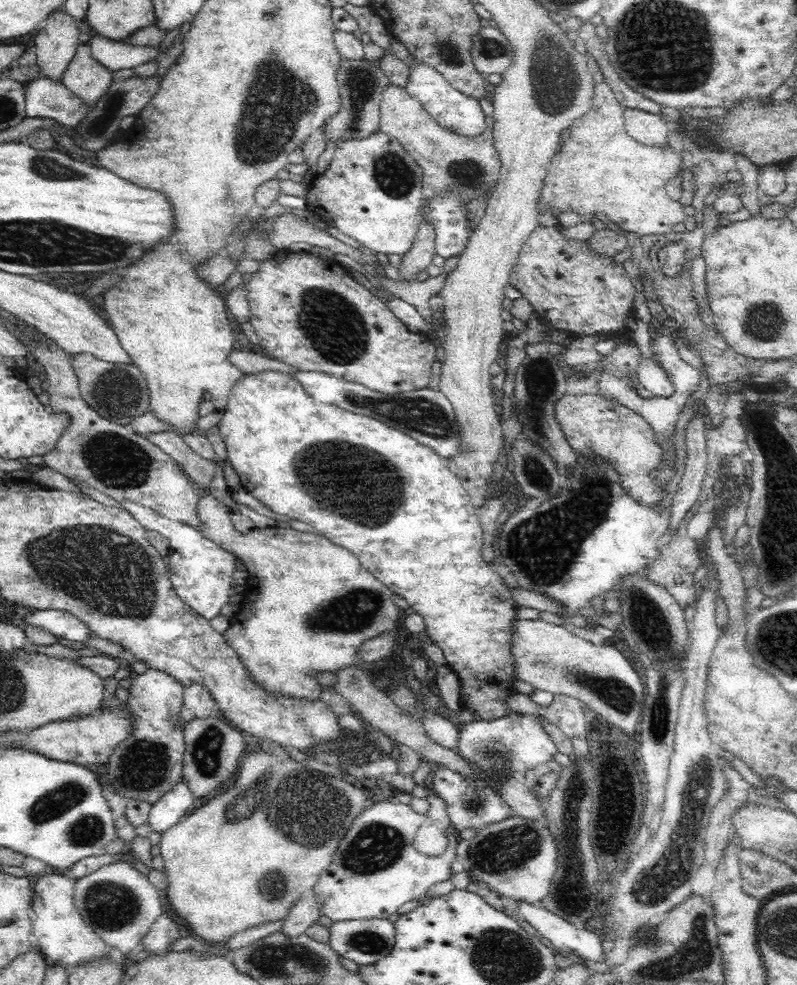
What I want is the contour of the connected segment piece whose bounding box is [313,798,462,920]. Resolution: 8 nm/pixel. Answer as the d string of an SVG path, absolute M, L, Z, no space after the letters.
M394 798L366 807L354 819L330 866L320 874L320 880L313 887L327 900L324 915L332 920L388 918L402 904L417 899L422 901L432 885L448 880L452 874L452 862L456 860L456 846L462 838L458 830L451 827L450 844L444 854L426 856L418 852L413 840L418 827L428 820L428 812L420 814L410 803L403 804Z

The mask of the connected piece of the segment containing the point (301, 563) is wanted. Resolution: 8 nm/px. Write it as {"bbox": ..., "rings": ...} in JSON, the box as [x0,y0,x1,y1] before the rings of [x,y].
{"bbox":[198,496,400,700],"rings":[[[210,496],[199,500],[198,514],[204,521],[204,536],[223,550],[234,552],[248,572],[240,609],[232,616],[231,627],[222,635],[240,653],[252,675],[268,689],[276,689],[292,697],[318,700],[321,691],[309,677],[312,673],[334,672],[354,664],[354,653],[362,644],[394,631],[399,624],[400,608],[394,604],[388,588],[364,569],[356,556],[332,544],[325,536],[278,526],[253,528],[246,536],[239,536],[231,530],[225,510]]]}

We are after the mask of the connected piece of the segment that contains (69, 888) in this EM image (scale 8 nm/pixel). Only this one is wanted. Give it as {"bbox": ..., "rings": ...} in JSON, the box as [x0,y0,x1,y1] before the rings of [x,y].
{"bbox":[31,872,109,966],"rings":[[[62,872],[62,874],[47,874],[40,877],[34,886],[31,897],[33,934],[38,939],[38,945],[49,964],[61,963],[73,966],[92,955],[99,955],[109,948],[92,931],[91,926],[83,920],[79,910],[74,905],[73,886],[75,879]]]}

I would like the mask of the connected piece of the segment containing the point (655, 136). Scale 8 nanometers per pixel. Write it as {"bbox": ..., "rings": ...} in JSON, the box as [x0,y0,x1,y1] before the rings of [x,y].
{"bbox":[623,108,670,145],"rings":[[[626,108],[623,115],[627,133],[634,140],[645,145],[661,145],[667,142],[670,126],[660,118],[660,114]]]}

